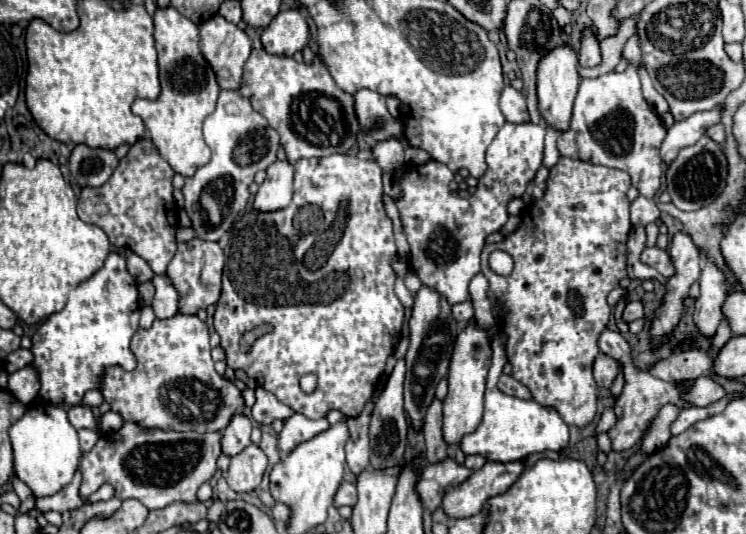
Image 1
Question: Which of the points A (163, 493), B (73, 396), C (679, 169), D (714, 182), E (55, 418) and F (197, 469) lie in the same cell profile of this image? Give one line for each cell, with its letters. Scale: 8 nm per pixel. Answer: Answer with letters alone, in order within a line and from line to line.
A F
B
C D
E

